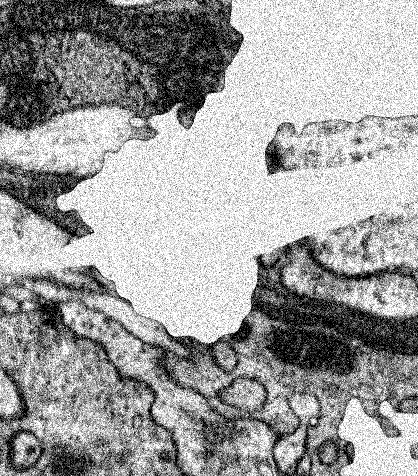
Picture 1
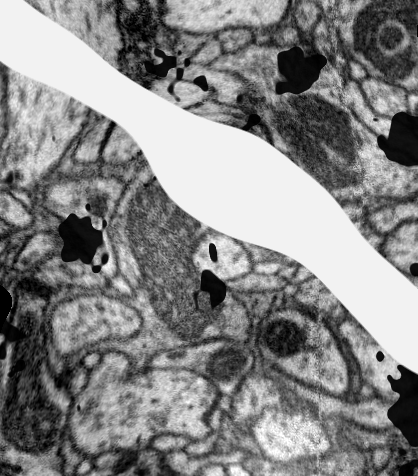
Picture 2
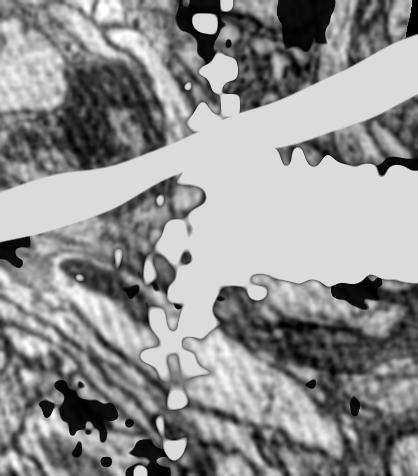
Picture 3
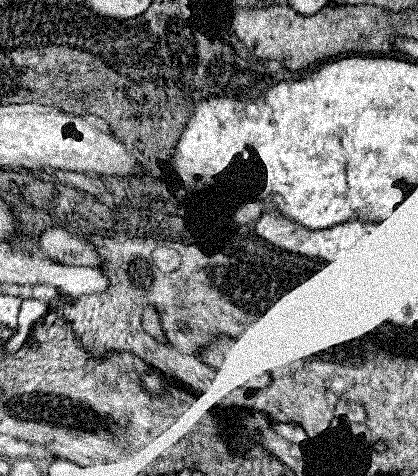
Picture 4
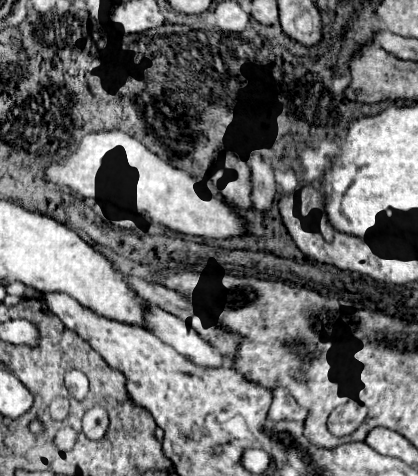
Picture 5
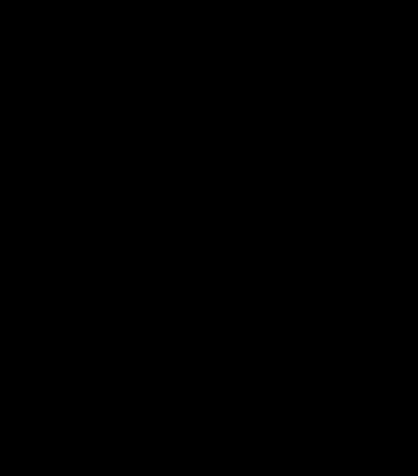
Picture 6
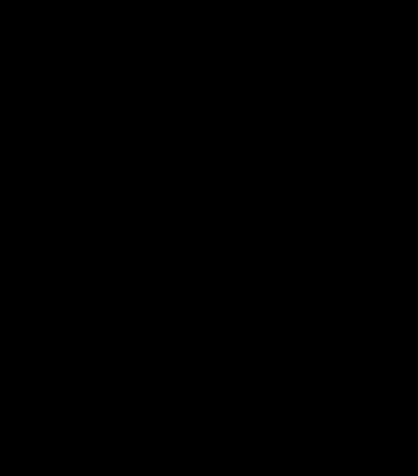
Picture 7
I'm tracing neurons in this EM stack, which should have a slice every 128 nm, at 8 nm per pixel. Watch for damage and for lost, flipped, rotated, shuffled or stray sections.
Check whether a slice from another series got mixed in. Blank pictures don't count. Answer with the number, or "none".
2

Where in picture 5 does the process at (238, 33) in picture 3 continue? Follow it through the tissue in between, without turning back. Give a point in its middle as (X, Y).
(264, 10)

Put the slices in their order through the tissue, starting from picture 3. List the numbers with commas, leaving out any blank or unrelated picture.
3, 5, 1, 4

